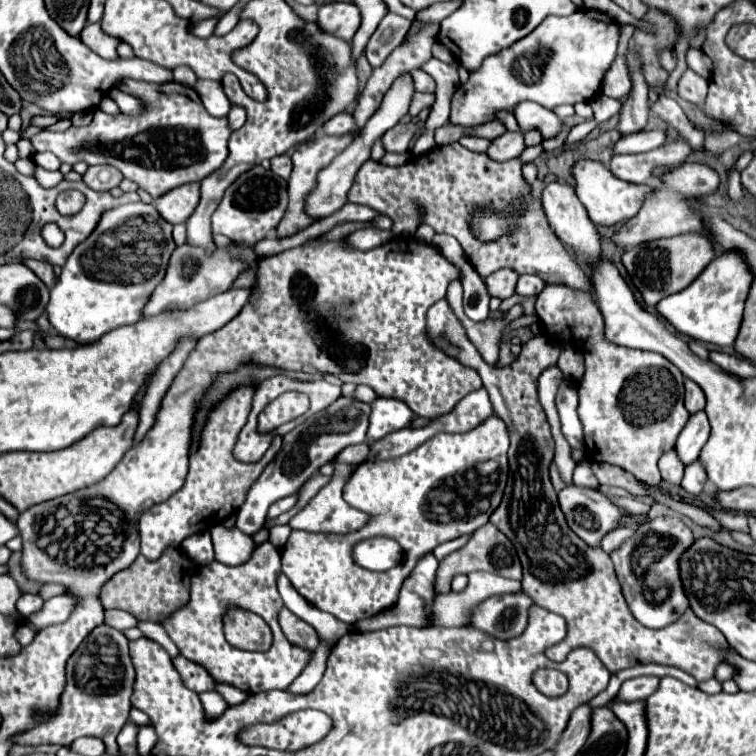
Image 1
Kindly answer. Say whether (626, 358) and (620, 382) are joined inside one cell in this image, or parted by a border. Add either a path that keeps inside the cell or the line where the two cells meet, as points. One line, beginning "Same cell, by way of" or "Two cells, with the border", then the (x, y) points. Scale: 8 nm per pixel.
Same cell, by way of (621, 371)

